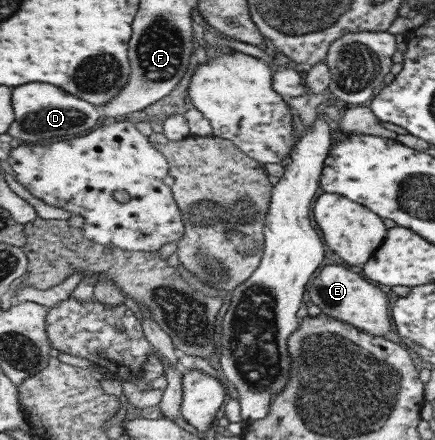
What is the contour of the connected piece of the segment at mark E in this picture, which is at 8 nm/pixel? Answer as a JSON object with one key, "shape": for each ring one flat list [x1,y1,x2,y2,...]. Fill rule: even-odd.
{"shape":[[330,264,317,270,305,287,305,293,321,314,348,323,372,336,383,336,389,329,387,296,377,286,369,285,359,275,345,269,345,265]]}

